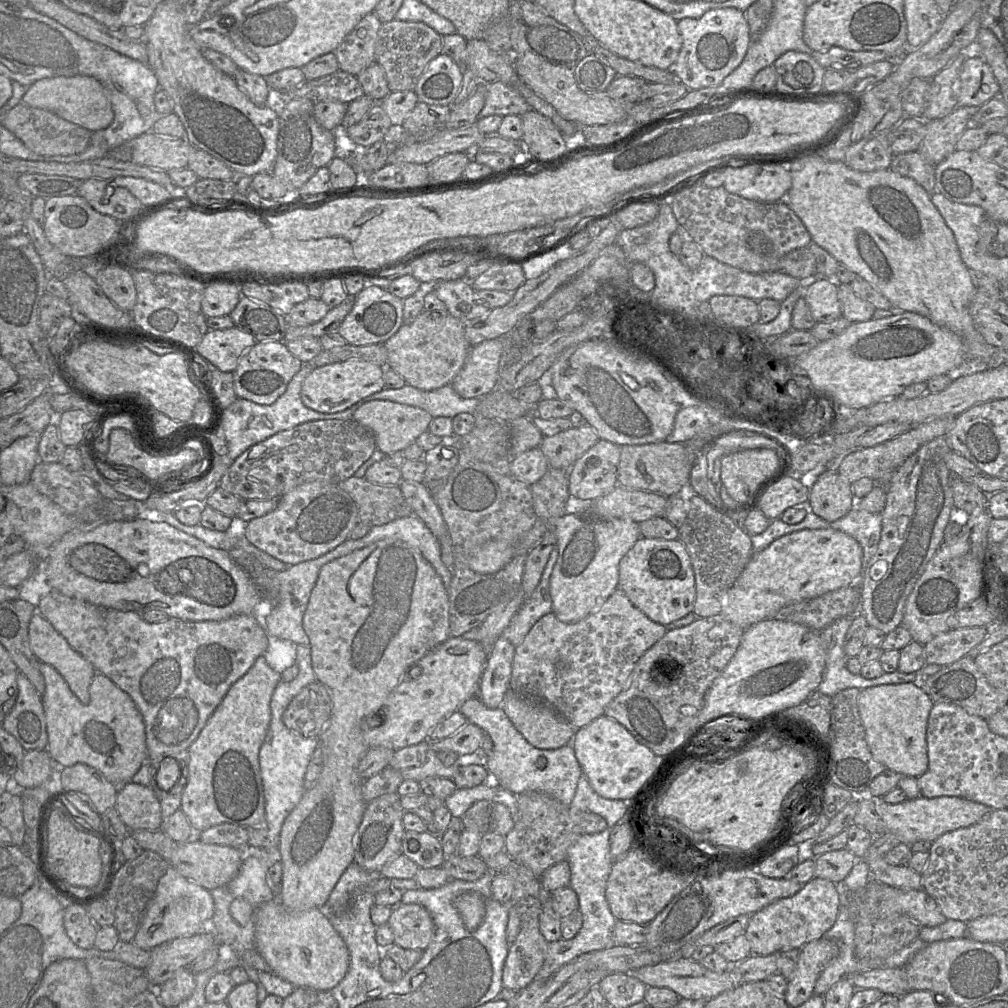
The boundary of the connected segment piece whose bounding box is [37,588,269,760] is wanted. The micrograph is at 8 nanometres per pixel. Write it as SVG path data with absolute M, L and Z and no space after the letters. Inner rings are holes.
M53 588L49 594L41 599L37 611L53 625L74 650L93 665L96 672L107 676L133 699L142 714L145 724L148 760L169 756L169 754L180 751L188 751L189 746L198 737L207 720L218 707L230 687L252 667L258 657L263 656L269 643L268 632L263 630L252 614L235 615L220 621L184 621L178 618L169 618L165 622L150 623L145 621L138 611L122 611L98 606L84 600L68 597Z

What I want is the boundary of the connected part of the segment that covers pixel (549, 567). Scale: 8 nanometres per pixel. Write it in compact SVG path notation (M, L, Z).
M555 548L549 556L540 582L534 592L525 599L502 632L501 636L505 637L515 647L522 643L528 632L541 617L552 612L550 578L557 558L558 550Z

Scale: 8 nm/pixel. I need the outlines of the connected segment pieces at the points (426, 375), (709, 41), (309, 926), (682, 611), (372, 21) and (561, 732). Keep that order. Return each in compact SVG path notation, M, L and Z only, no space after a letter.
M423 310L411 324L402 324L398 331L383 343L387 350L387 367L401 375L406 384L431 391L450 385L461 371L472 346L465 337L464 323L448 312Z
M732 7L708 10L700 18L681 19L678 29L683 45L672 72L689 90L721 85L741 64L752 42L745 11Z
M278 899L263 903L255 911L255 949L263 957L272 972L293 986L330 991L345 977L350 963L348 948L318 908L300 913L289 912Z
M640 537L619 563L618 588L652 621L668 625L693 612L696 586L690 556L679 538Z
M374 12L369 13L343 39L334 51L340 70L357 76L364 69L375 62L375 47L378 31L381 25L382 22L378 19L376 14Z
M508 689L500 707L535 748L558 749L572 743L576 729L550 706Z

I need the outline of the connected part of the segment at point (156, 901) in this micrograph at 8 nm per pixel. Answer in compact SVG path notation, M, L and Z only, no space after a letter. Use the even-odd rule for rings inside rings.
M169 865L158 881L132 942L142 949L151 950L167 941L192 936L210 928L213 913L214 901L210 891L185 878Z

